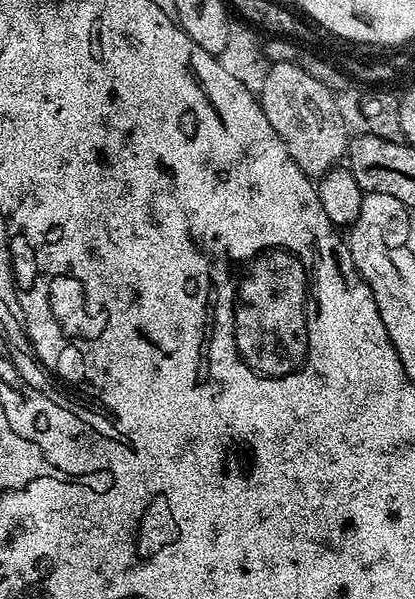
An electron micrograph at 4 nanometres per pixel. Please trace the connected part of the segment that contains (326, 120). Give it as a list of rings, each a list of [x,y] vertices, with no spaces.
[[[272,62],[264,84],[257,92],[257,98],[269,125],[277,129],[277,137],[285,141],[289,157],[312,177],[330,171],[347,154],[347,123],[339,112],[336,92],[331,91],[316,77],[311,76],[295,63]]]

